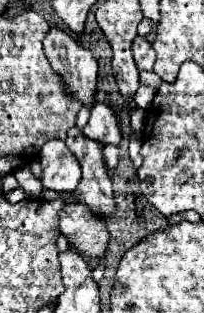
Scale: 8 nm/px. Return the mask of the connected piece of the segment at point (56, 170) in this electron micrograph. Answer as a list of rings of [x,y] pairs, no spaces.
[[[51,139],[43,145],[39,151],[43,177],[41,183],[47,189],[55,191],[75,191],[79,185],[79,161],[75,161],[75,155],[67,149],[65,141]]]

